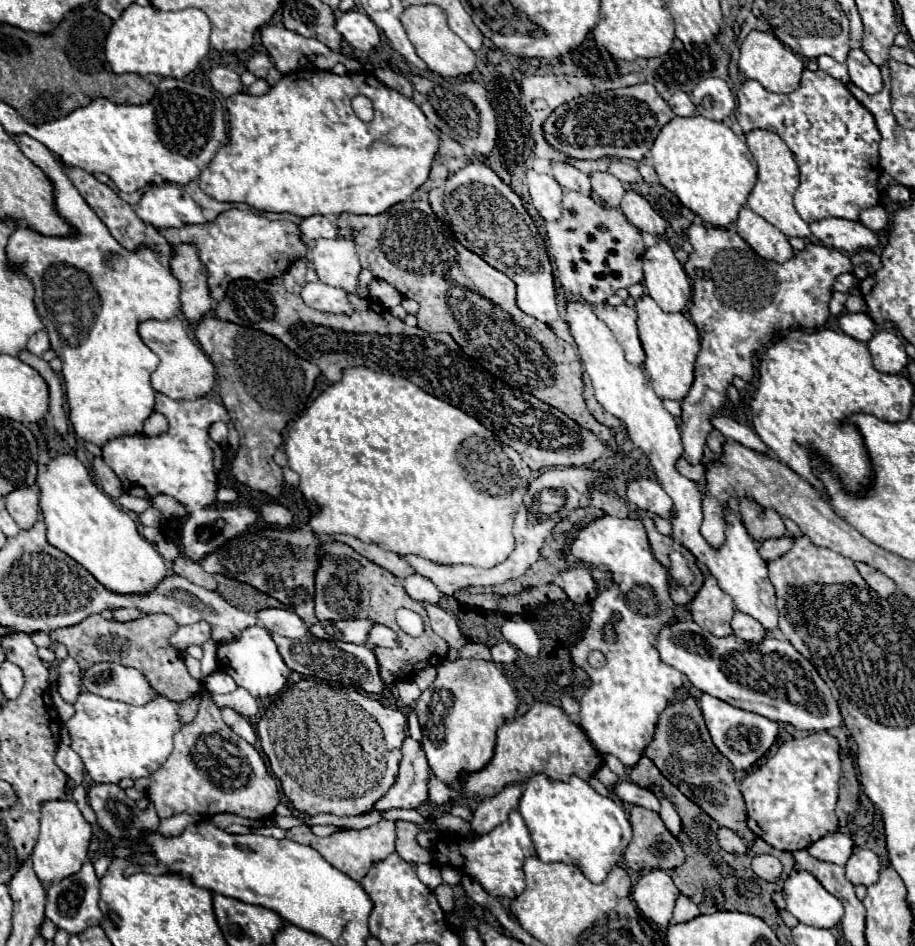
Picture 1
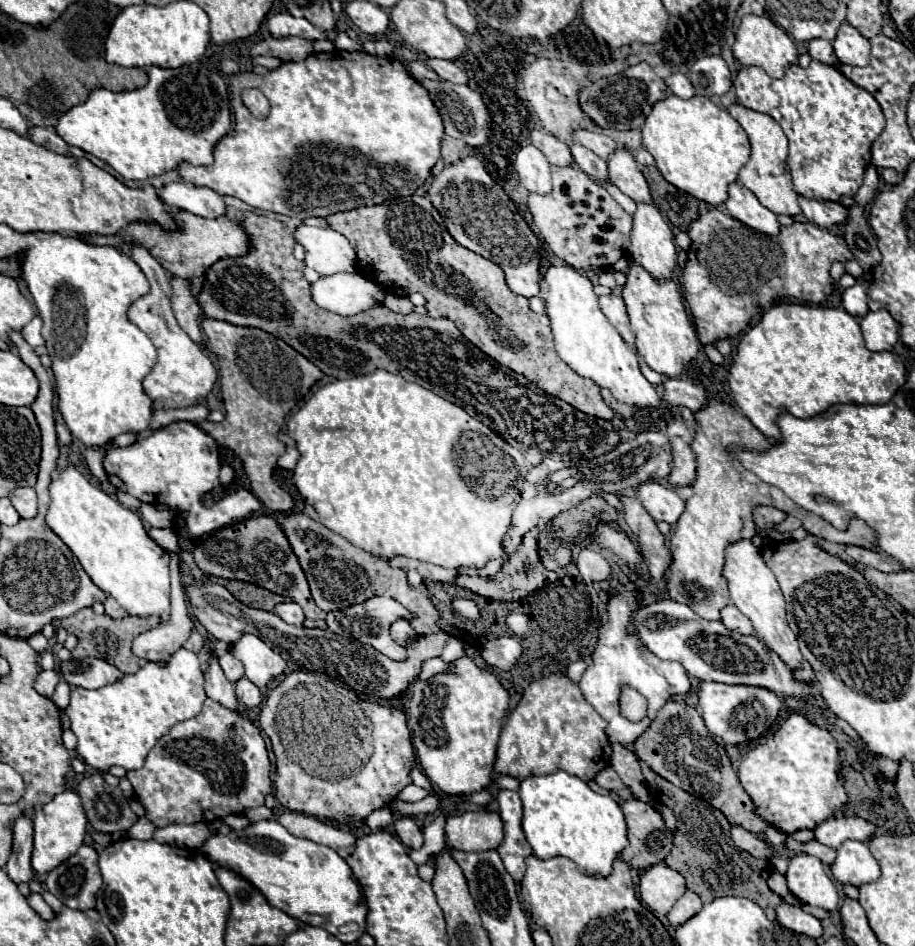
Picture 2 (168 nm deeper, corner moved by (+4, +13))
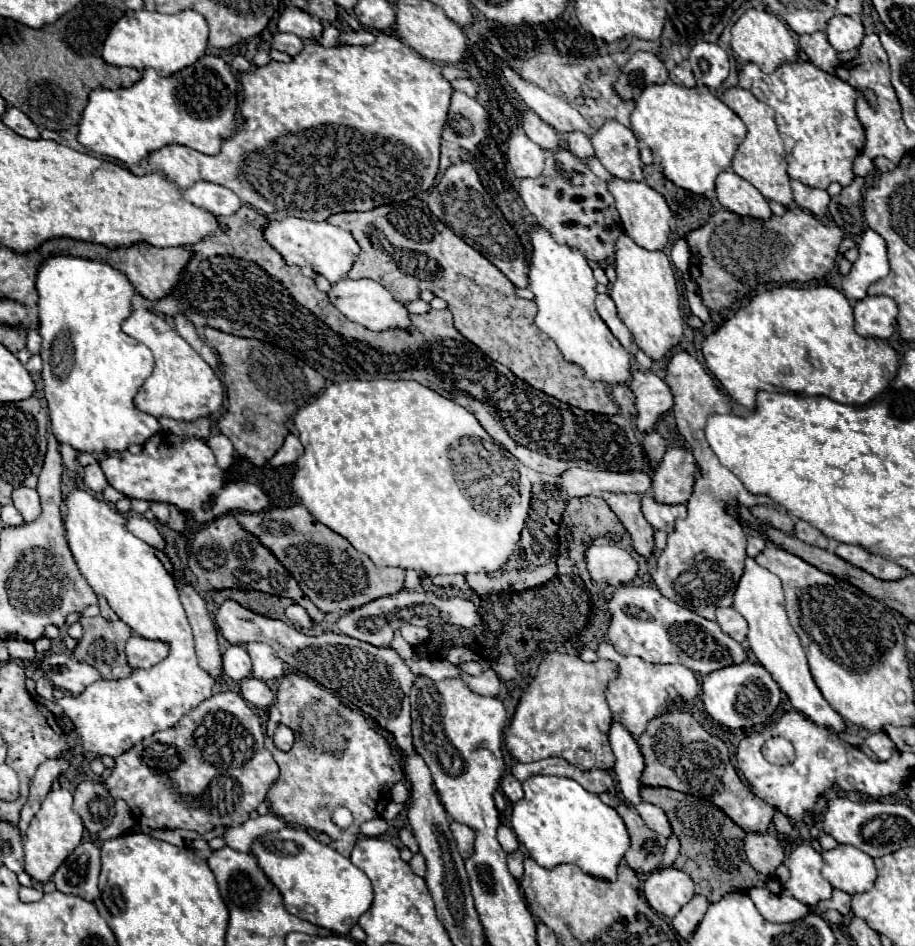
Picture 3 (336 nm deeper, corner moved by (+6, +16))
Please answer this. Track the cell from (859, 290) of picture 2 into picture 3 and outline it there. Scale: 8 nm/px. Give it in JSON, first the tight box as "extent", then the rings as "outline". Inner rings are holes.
{"extent":[841,230,889,302],"outline":[[[867,230],[863,234],[863,242],[859,244],[859,258],[853,262],[851,272],[843,278],[841,288],[847,300],[855,302],[867,296],[867,288],[885,278],[889,274],[889,264],[887,264],[887,250],[885,250],[885,240],[875,234],[873,230]]]}

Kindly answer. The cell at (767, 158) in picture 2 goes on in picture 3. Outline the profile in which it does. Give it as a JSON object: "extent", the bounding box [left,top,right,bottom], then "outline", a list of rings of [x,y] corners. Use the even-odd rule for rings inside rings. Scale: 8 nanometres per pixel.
{"extent":[723,88,793,208],"outline":[[[731,88],[725,90],[723,94],[723,102],[743,120],[743,124],[747,126],[747,136],[743,140],[743,144],[737,148],[735,158],[733,158],[733,172],[737,176],[741,176],[743,180],[751,182],[769,202],[779,202],[785,208],[793,206],[793,192],[791,192],[791,178],[787,174],[787,160],[785,160],[785,148],[783,148],[783,140],[777,132],[777,124],[775,124],[775,112],[759,102],[749,90],[743,88]]]}

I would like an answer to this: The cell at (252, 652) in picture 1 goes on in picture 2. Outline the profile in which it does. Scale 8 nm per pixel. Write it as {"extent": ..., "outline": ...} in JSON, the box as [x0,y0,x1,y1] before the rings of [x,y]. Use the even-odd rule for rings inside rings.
{"extent":[231,635,287,687],"outline":[[[243,635],[231,649],[237,659],[243,661],[245,677],[257,687],[265,687],[287,667],[287,663],[255,635]]]}

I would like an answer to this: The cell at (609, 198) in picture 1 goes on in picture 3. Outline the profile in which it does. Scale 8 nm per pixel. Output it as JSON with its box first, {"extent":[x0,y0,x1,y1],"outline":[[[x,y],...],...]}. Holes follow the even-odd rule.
{"extent":[567,132,595,160],"outline":[[[571,132],[571,134],[567,136],[567,142],[569,142],[569,150],[571,150],[579,160],[587,160],[587,158],[591,158],[591,156],[595,154],[591,140],[589,140],[583,132]]]}

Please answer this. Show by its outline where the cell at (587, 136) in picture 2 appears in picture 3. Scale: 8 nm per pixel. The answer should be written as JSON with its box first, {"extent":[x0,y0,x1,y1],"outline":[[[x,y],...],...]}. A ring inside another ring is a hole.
{"extent":[503,68,593,136],"outline":[[[509,68],[503,74],[509,80],[509,84],[519,92],[523,102],[541,120],[545,120],[549,126],[553,126],[557,132],[567,134],[567,132],[577,132],[579,130],[579,132],[583,132],[587,136],[593,134],[593,128],[587,124],[587,120],[583,120],[583,116],[579,116],[579,112],[575,108],[571,108],[567,102],[563,102],[561,98],[551,96],[545,90],[533,86],[531,82],[523,80],[521,76],[517,76]]]}

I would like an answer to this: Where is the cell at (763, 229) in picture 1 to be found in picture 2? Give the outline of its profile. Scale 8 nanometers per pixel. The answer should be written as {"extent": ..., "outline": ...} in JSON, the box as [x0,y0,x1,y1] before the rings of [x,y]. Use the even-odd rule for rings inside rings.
{"extent":[725,183,781,235],"outline":[[[741,183],[729,185],[729,199],[725,201],[725,209],[737,221],[741,221],[765,235],[779,233],[781,225],[777,221],[777,215],[771,213],[767,207],[763,207],[759,203],[759,199]]]}

